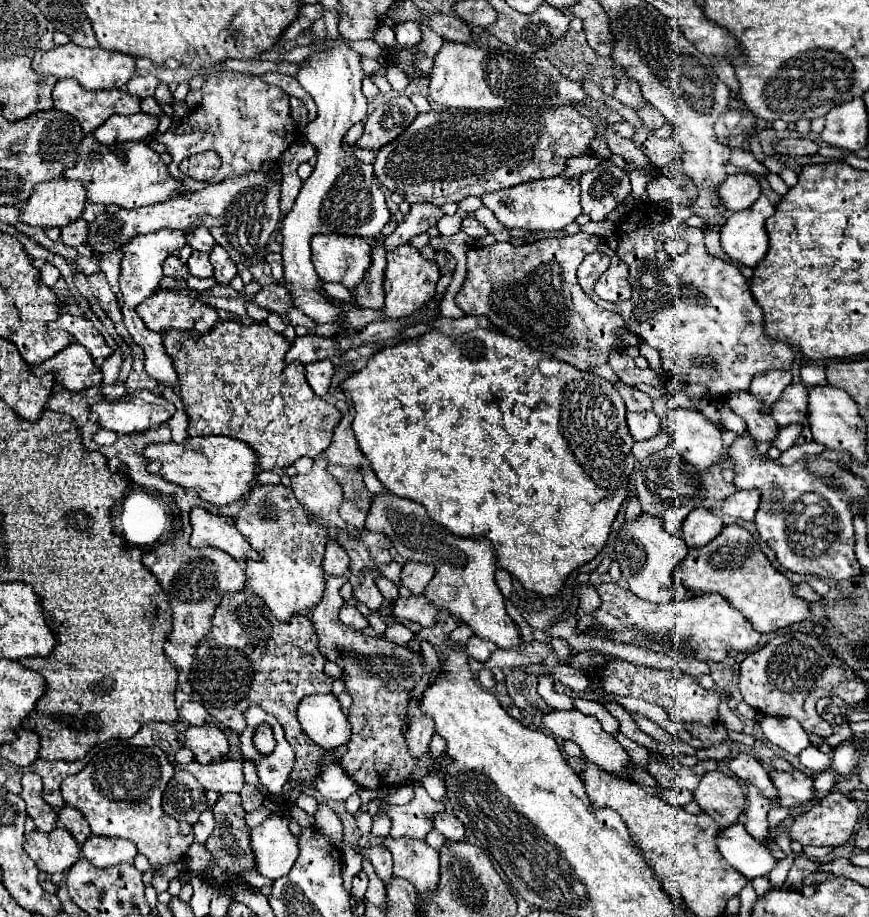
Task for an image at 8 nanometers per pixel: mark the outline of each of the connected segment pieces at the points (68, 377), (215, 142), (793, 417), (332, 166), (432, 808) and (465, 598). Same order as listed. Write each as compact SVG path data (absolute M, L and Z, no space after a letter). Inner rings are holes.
M73 342L53 358L45 360L43 364L37 364L31 368L37 376L43 376L47 372L55 374L55 382L63 384L67 390L79 392L93 386L101 386L103 374L95 366L93 356L85 350L85 346Z
M229 72L217 78L209 78L203 84L201 106L195 112L191 112L187 118L183 118L175 130L169 130L157 140L163 142L167 146L167 152L173 156L169 172L173 178L183 180L181 192L197 192L205 188L208 182L193 180L191 176L185 176L179 170L179 164L187 156L203 150L215 150L221 156L221 168L211 182L221 182L231 176L243 176L251 170L255 172L261 170L261 162L265 160L277 160L281 152L289 146L287 132L289 132L289 144L295 142L297 128L289 116L287 94L277 86L263 82L255 74Z
M791 384L781 400L775 404L775 410L771 416L779 426L789 426L789 424L807 424L807 386L803 384Z
M343 44L329 48L327 52L313 54L297 72L297 82L309 92L319 110L319 116L305 128L305 138L317 148L317 164L313 174L303 182L291 212L285 214L279 224L279 232L283 234L283 280L291 293L294 307L313 318L317 324L335 322L341 330L345 330L343 308L333 304L321 286L321 278L313 272L313 264L309 262L309 242L315 234L325 232L361 236L365 240L377 238L383 226L391 220L385 196L373 174L373 166L351 158L343 150L343 136L347 130L355 122L363 122L367 118L367 98L361 94L363 76L361 56Z
M415 786L415 798L403 806L393 804L380 804L385 808L387 816L391 818L391 838L417 838L425 842L425 836L433 830L433 818L439 812L445 812L443 802L435 802L423 786Z
M391 492L373 498L365 526L369 530L385 532L395 540L395 548L405 560L435 564L437 576L423 593L435 602L435 606L447 608L453 616L467 622L477 636L495 642L499 648L513 650L521 646L521 634L505 610L505 598L495 580L497 558L491 542L487 546L487 538L459 538L445 526L433 522L421 504L399 498Z

